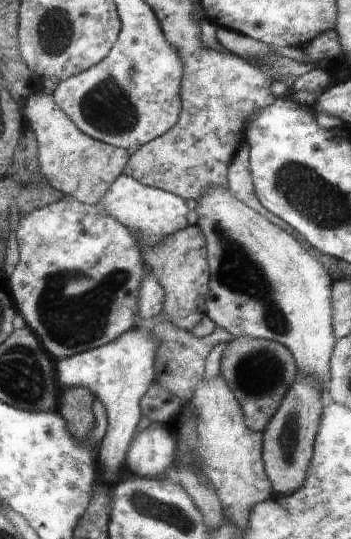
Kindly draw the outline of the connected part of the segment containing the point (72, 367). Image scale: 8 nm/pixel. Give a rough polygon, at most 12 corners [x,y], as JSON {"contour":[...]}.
{"contour":[[135,328],[59,363],[65,386],[107,404],[105,478],[121,480],[127,447],[157,380],[160,340]]}

